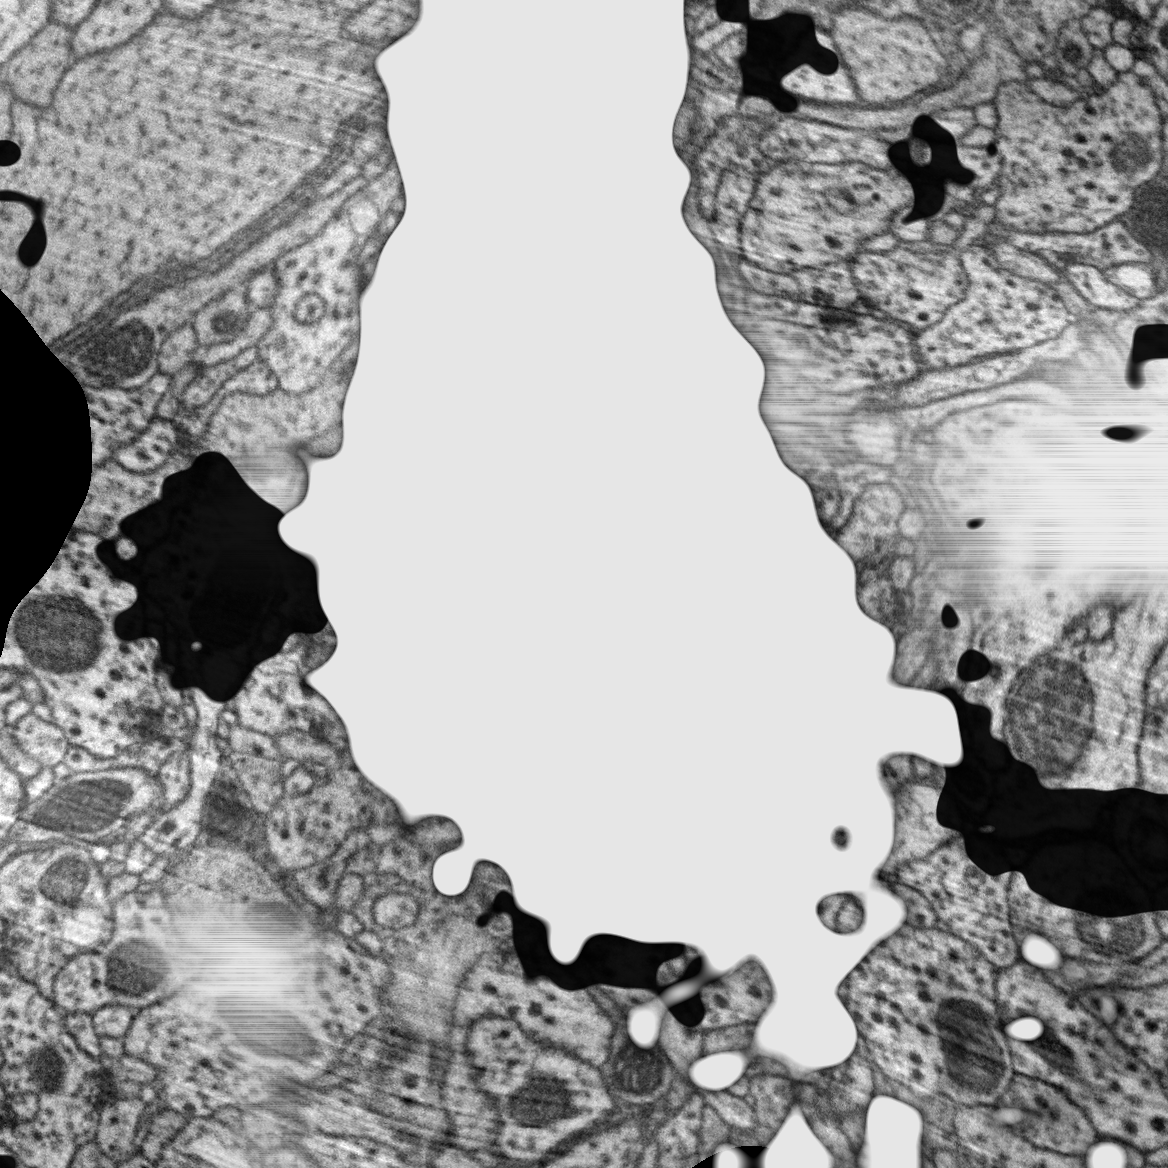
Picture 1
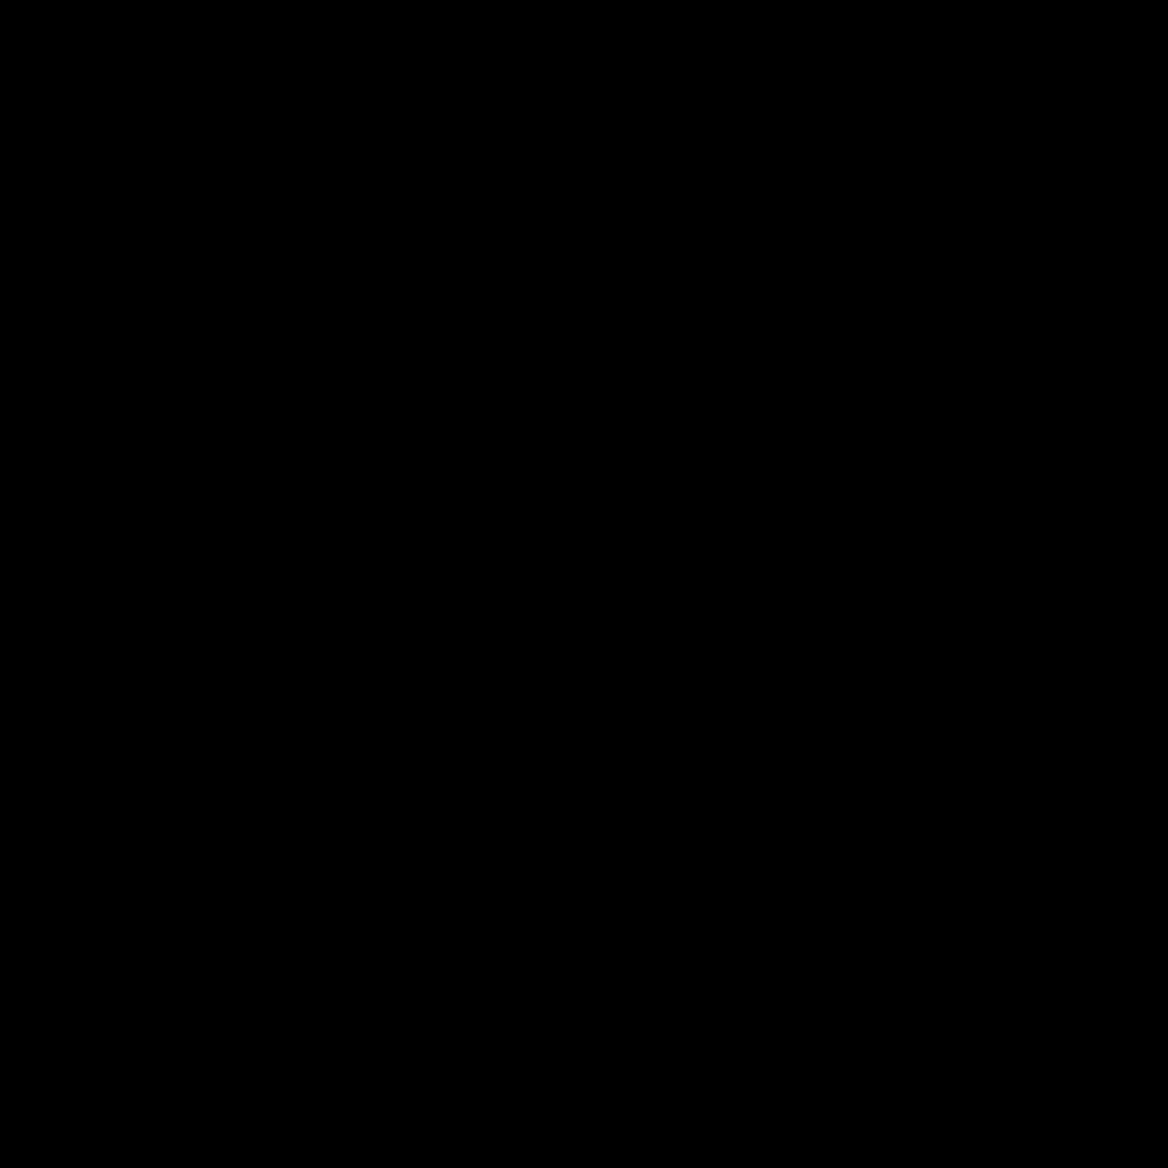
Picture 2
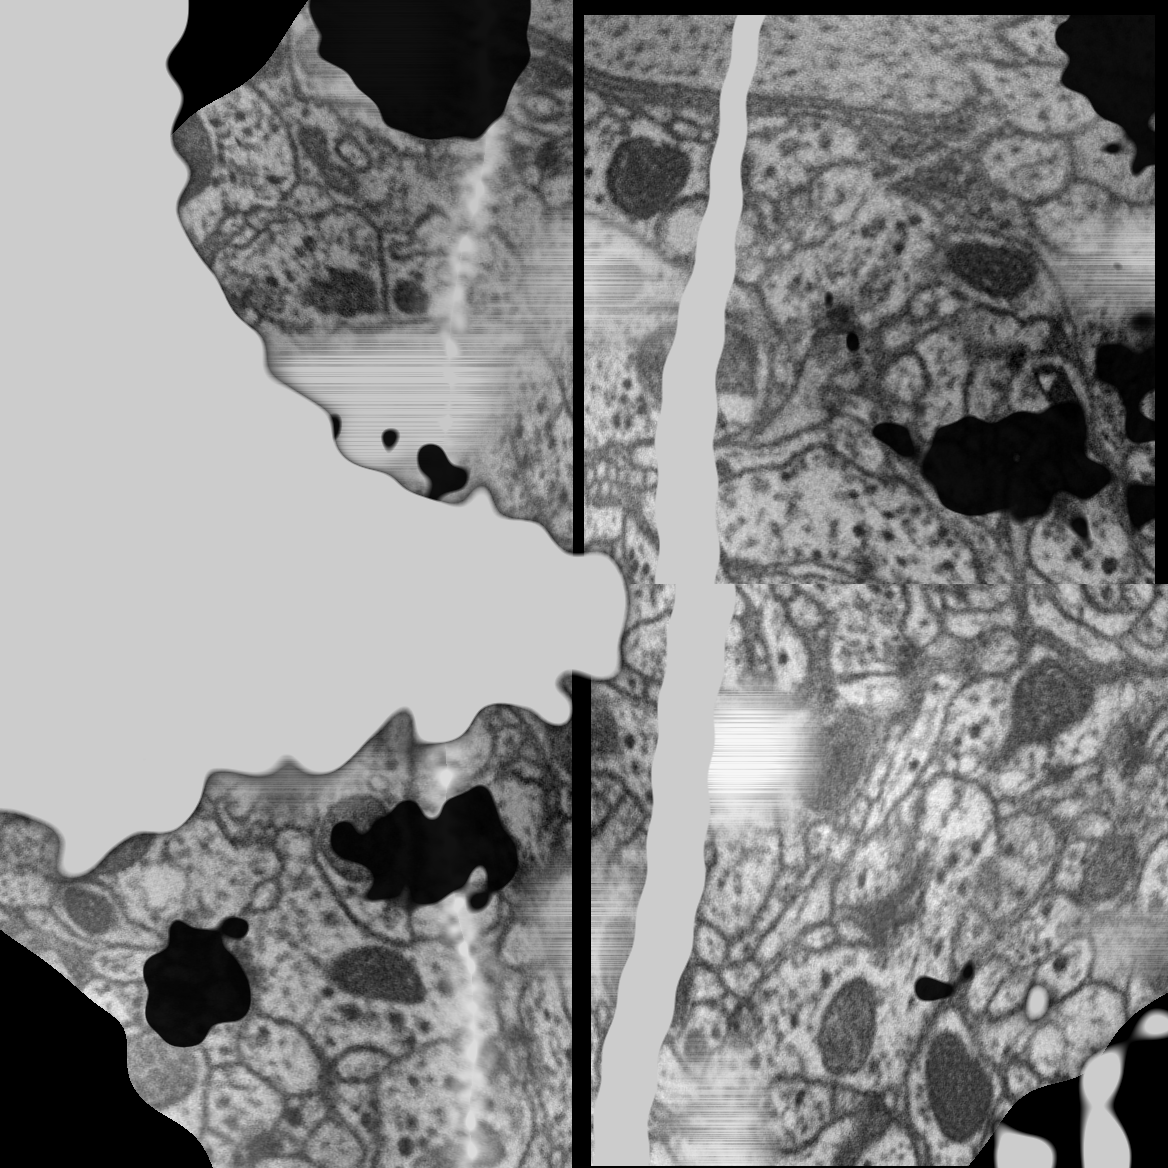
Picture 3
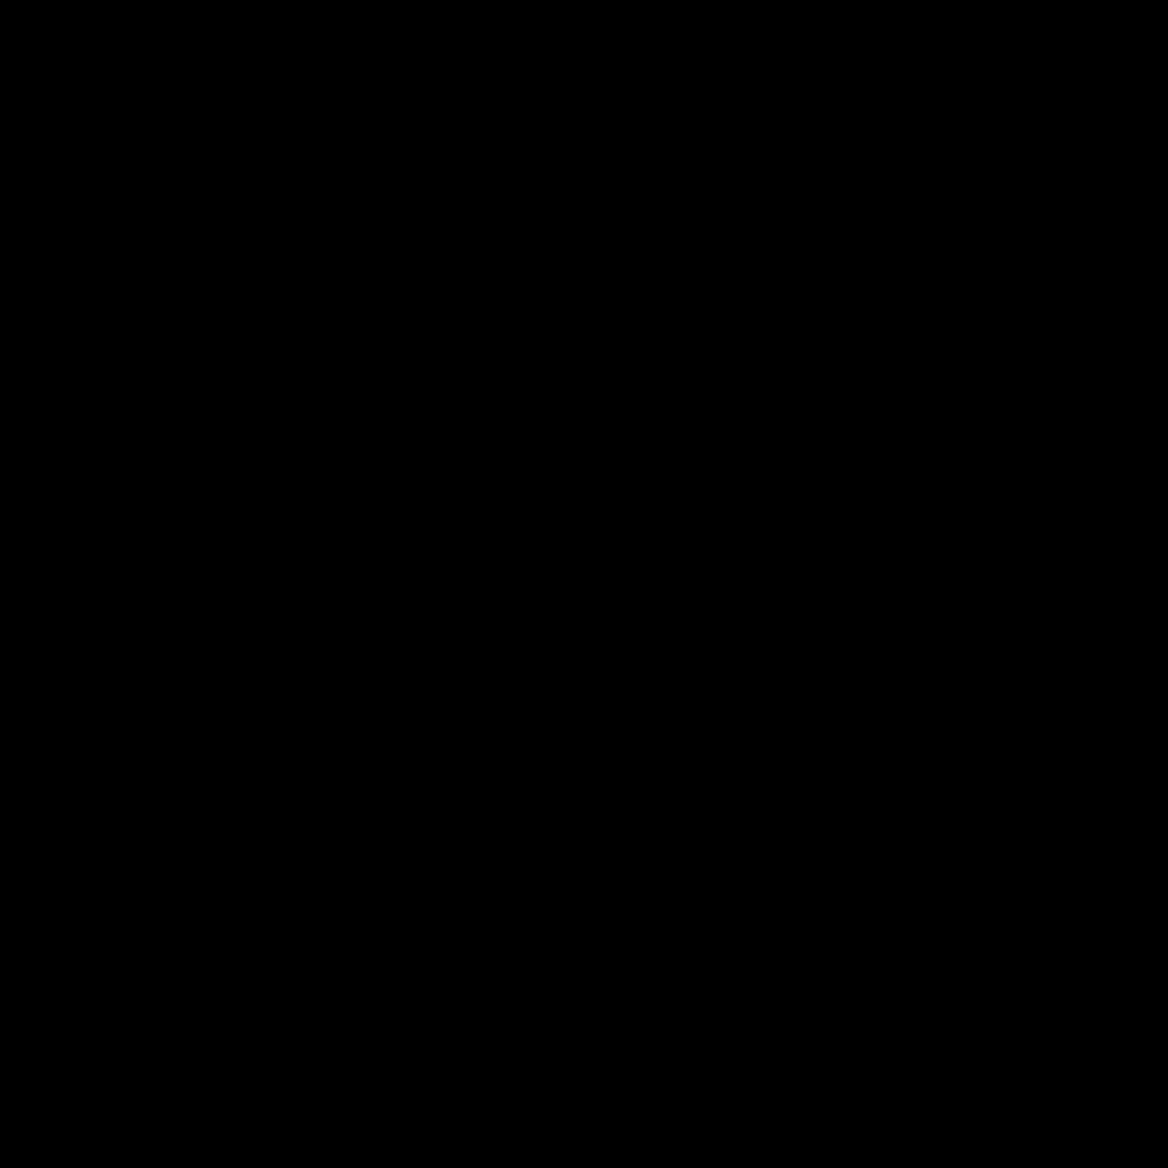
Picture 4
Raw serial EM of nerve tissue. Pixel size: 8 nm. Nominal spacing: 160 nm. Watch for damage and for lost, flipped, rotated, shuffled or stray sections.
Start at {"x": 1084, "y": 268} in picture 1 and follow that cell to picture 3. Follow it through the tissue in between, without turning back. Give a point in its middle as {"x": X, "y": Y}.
{"x": 1161, "y": 880}

